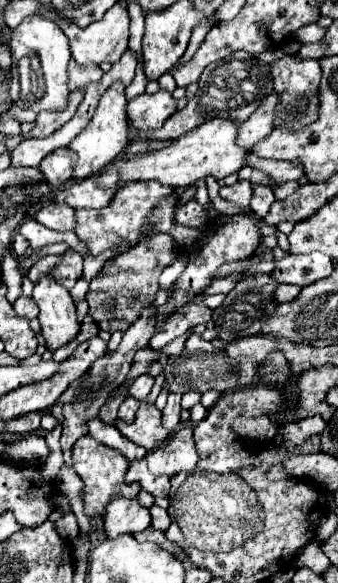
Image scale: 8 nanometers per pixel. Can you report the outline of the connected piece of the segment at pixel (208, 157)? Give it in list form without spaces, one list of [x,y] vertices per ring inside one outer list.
[[[212,118],[204,126],[198,126],[198,130],[192,130],[190,134],[178,138],[170,148],[142,154],[138,158],[126,160],[120,158],[112,162],[104,172],[102,172],[102,186],[114,186],[118,180],[124,182],[138,182],[138,180],[158,180],[166,186],[192,186],[196,180],[214,176],[218,180],[236,174],[246,166],[246,158],[250,150],[242,148],[236,144],[240,124],[236,120],[226,120],[226,118]]]

